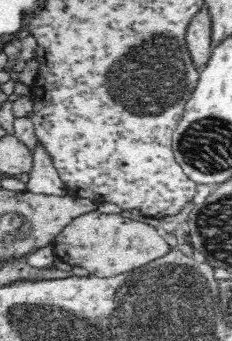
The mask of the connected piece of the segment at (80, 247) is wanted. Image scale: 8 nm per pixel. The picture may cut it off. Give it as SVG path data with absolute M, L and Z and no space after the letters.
M96 209L81 215L73 222L52 243L54 261L62 261L71 266L79 265L98 278L114 277L141 268L166 255L170 249L160 228L156 229L132 218L124 218L122 214L101 213Z

